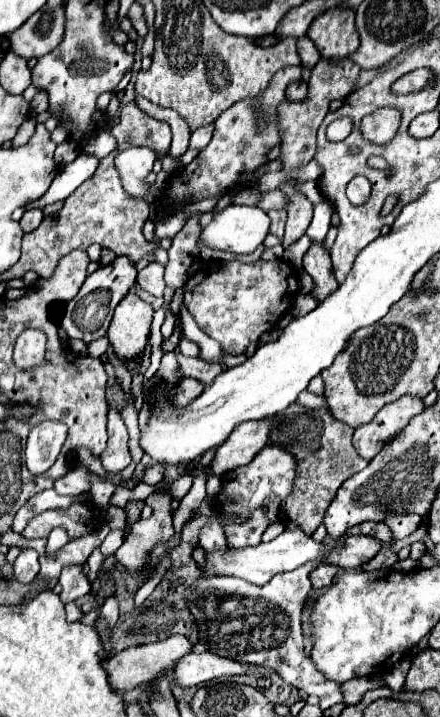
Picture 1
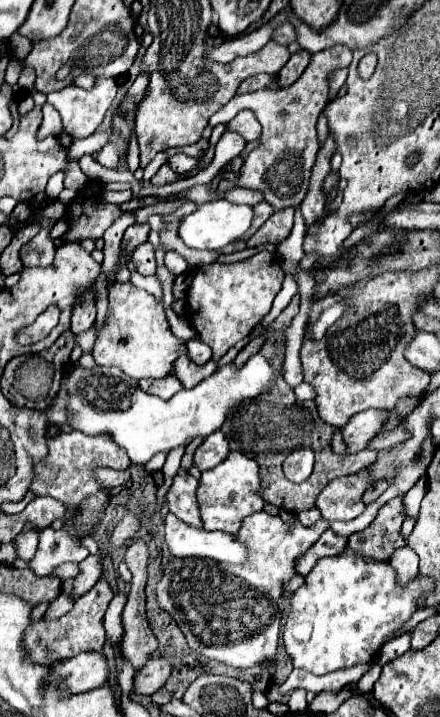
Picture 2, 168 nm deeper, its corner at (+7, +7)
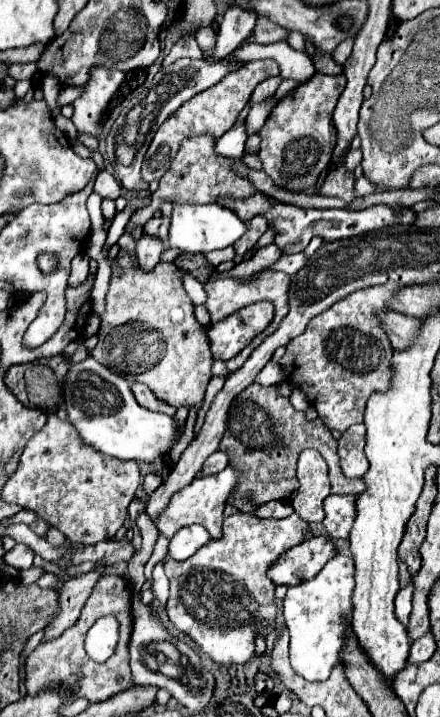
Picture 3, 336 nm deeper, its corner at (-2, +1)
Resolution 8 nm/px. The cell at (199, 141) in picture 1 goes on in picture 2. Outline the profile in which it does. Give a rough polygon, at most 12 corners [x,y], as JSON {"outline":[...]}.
{"outline":[[352,51],[312,55],[286,89],[236,95],[210,117],[254,109],[262,125],[236,185],[276,209],[308,191],[328,75]]}

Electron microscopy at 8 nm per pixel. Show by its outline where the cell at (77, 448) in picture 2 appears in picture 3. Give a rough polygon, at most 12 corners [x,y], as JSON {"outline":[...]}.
{"outline":[[49,415],[1,497],[71,541],[113,539],[141,485]]}

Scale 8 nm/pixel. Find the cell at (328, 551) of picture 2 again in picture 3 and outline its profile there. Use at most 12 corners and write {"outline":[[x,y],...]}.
{"outline":[[329,537],[303,541],[267,575],[275,585],[313,579],[337,555]]}

